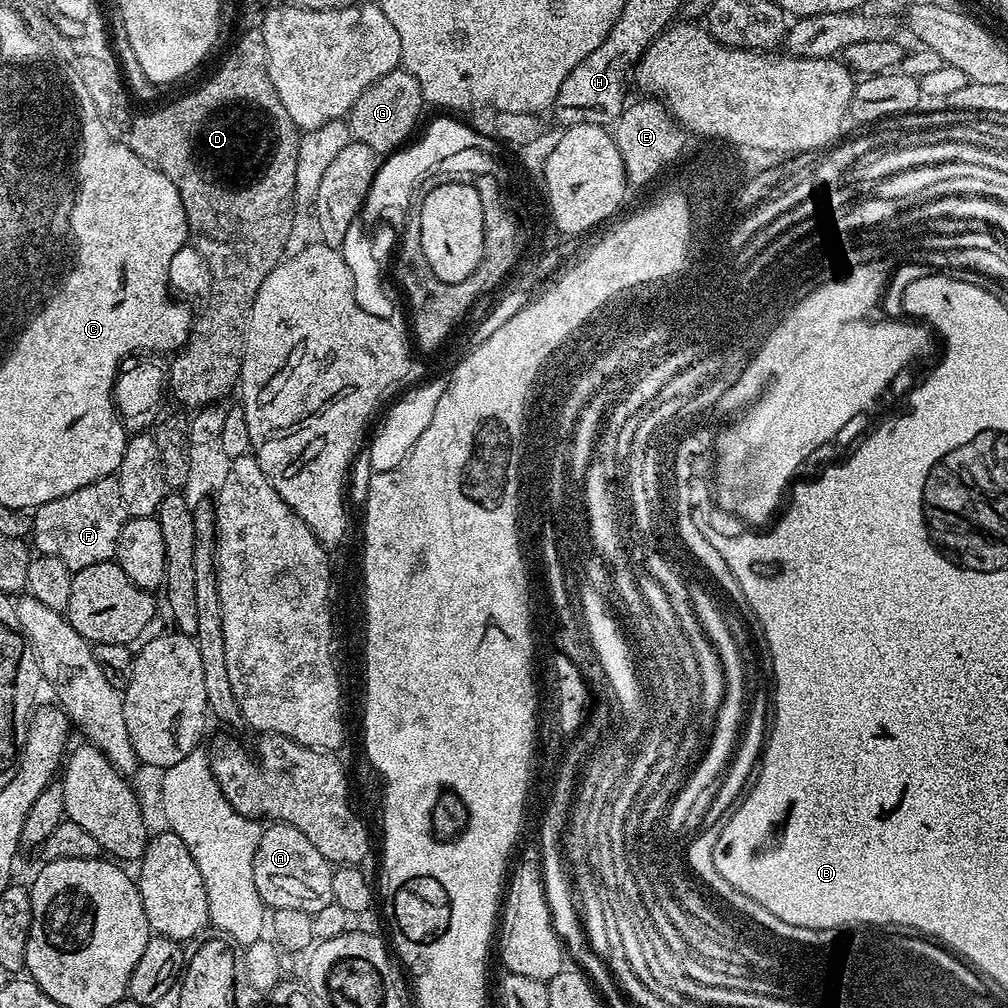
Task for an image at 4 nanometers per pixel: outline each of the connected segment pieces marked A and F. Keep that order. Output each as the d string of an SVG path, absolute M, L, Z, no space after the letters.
M272 822L264 828L254 854L254 886L269 909L302 910L314 913L334 903L332 898L332 874L329 860L318 854L318 846L289 824Z
M115 475L103 476L62 498L54 498L35 509L31 543L41 556L56 556L72 573L98 562L112 560L116 554L122 526L130 519L122 502Z

